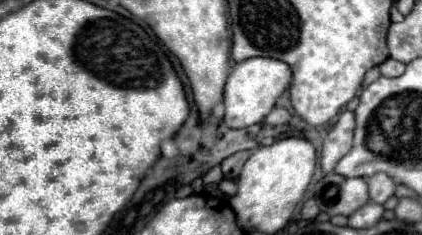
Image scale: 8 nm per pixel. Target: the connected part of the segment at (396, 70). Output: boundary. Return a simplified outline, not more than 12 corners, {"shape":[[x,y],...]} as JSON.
{"shape":[[387,58],[379,68],[387,78],[405,72],[405,64]]}

